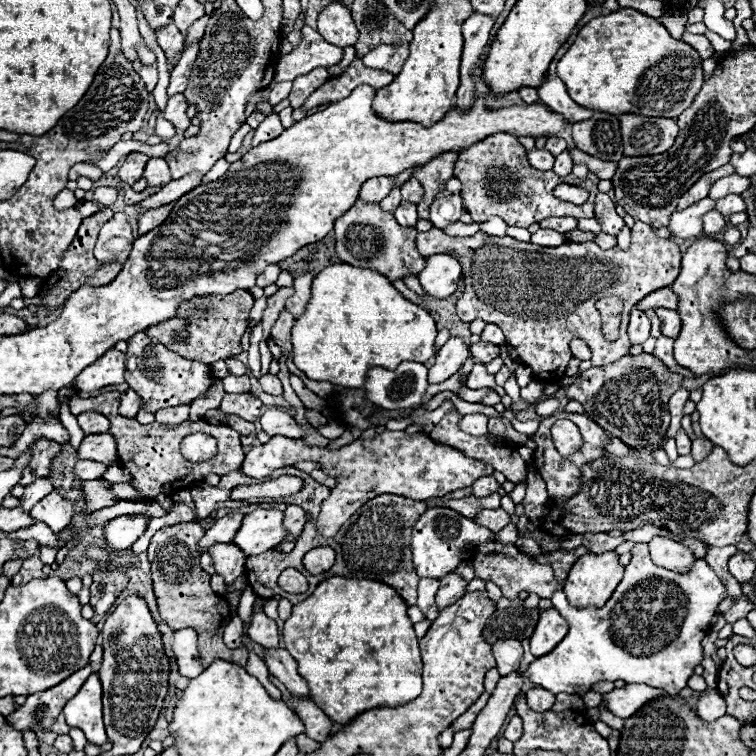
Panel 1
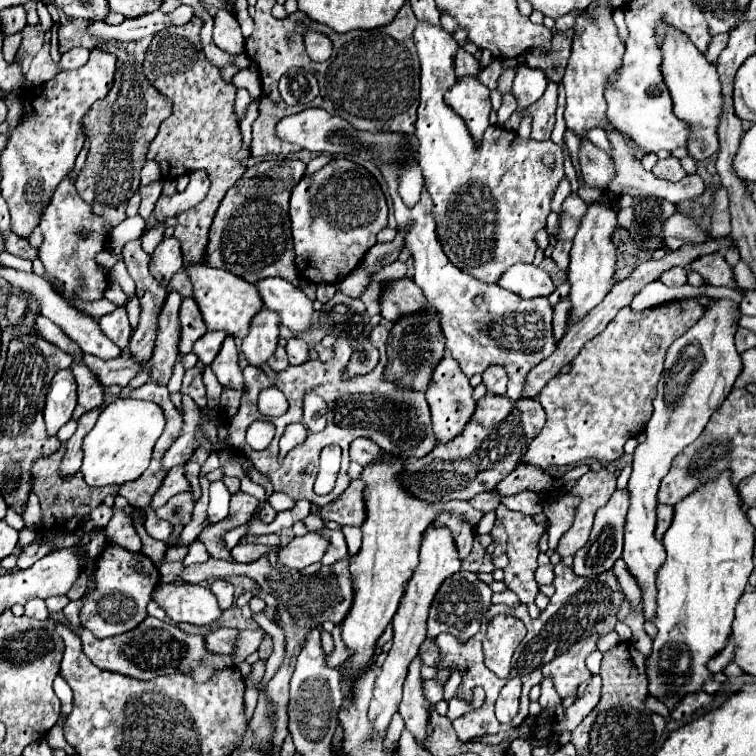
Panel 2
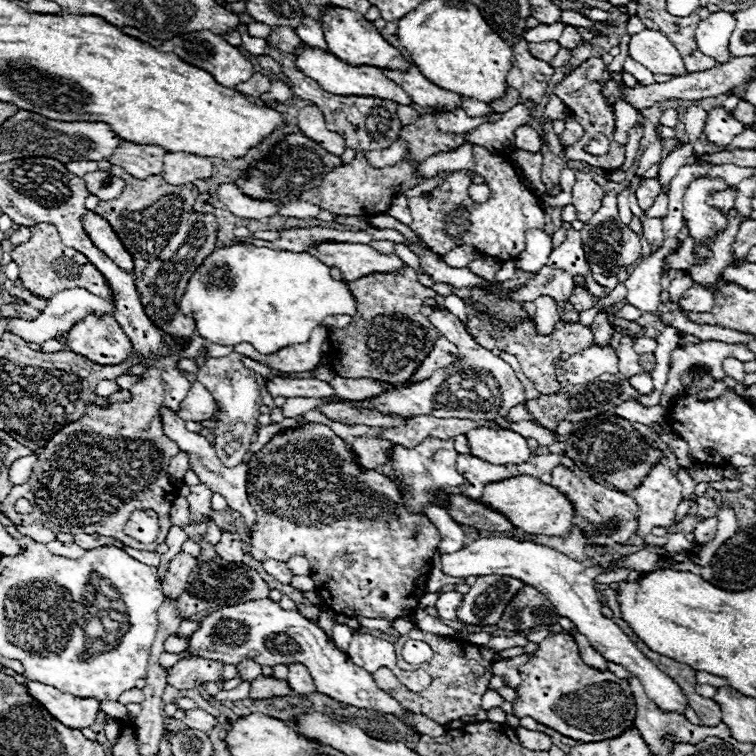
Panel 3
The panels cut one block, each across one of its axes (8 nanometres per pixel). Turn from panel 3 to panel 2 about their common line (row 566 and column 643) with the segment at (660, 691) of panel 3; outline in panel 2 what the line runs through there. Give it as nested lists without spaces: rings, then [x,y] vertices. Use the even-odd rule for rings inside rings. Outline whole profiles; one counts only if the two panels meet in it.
[[[728,298],[712,300],[702,318],[682,338],[674,340],[666,352],[664,372],[658,384],[658,396],[654,400],[654,414],[646,426],[646,440],[634,450],[632,476],[628,482],[630,510],[626,518],[626,538],[622,560],[628,572],[636,578],[642,590],[644,616],[654,620],[656,612],[656,574],[666,560],[662,542],[654,538],[656,526],[656,492],[672,458],[694,442],[706,428],[710,416],[718,410],[724,398],[730,394],[736,378],[742,372],[742,358],[734,348],[734,334],[738,330],[736,318],[738,302]]]

